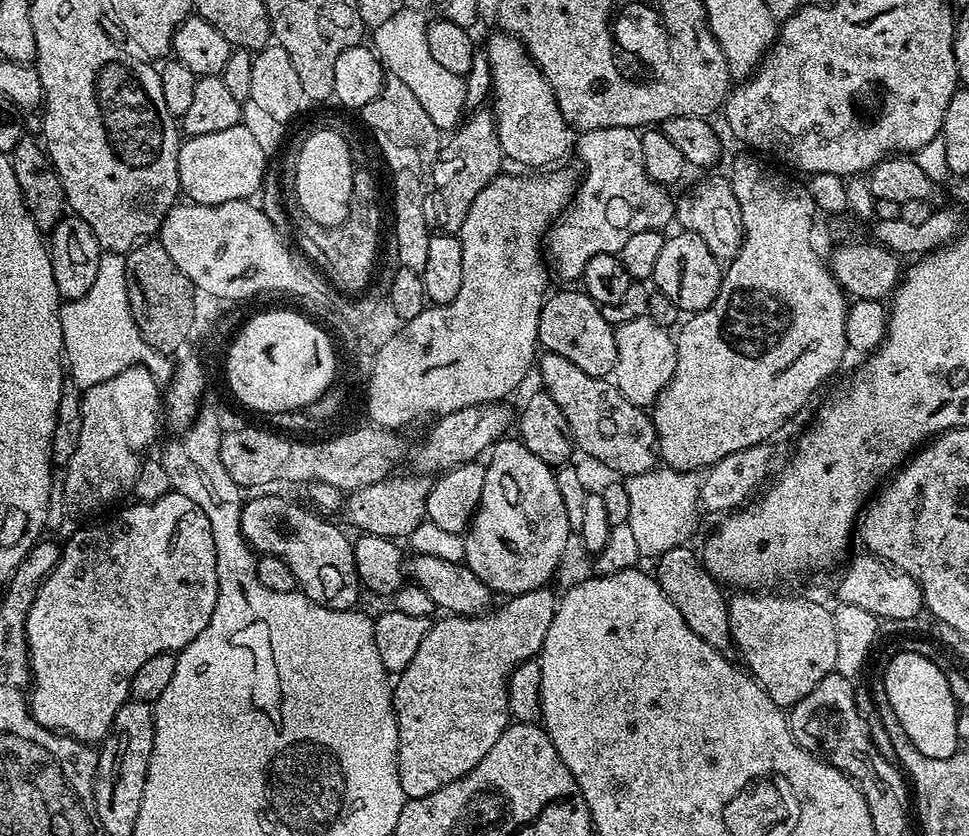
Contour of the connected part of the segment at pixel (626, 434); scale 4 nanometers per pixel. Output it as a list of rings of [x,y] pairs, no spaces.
[[[544,352],[539,357],[538,372],[539,368],[543,391],[548,392],[550,398],[558,402],[562,414],[566,414],[579,451],[581,448],[590,459],[605,464],[612,472],[621,472],[624,478],[643,477],[644,472],[651,473],[657,467],[656,431],[651,415],[643,407],[631,404],[611,379],[586,374],[586,370],[578,370],[574,362],[553,352]]]

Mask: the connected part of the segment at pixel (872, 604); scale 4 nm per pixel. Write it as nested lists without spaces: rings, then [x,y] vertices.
[[[871,554],[863,555],[856,557],[853,555],[843,565],[844,573],[836,584],[836,600],[841,604],[860,606],[884,622],[885,620],[915,621],[916,617],[925,611],[924,595],[919,582],[910,578],[906,570],[894,566],[889,560]]]

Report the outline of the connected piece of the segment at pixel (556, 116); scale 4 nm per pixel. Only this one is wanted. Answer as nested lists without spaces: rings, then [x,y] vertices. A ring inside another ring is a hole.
[[[503,30],[492,33],[484,51],[489,58],[492,78],[492,113],[505,159],[544,168],[560,159],[576,142],[575,131],[562,118],[553,88],[516,36]]]

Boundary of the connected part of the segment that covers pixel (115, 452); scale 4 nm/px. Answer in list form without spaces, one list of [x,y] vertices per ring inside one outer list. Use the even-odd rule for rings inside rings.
[[[136,365],[122,375],[115,375],[106,382],[85,389],[80,400],[82,423],[78,450],[74,450],[70,462],[64,466],[62,490],[67,508],[78,516],[86,516],[106,507],[122,492],[127,493],[132,488],[145,455],[143,452],[154,440],[158,420],[160,424],[162,392],[150,372]]]

